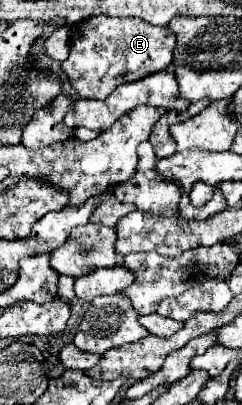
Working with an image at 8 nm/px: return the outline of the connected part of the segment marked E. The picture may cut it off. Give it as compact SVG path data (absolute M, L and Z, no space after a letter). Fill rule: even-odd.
M95 16L69 30L69 58L61 62L71 86L81 98L107 98L119 84L141 80L165 70L173 60L175 36L169 28L151 26L139 18Z

